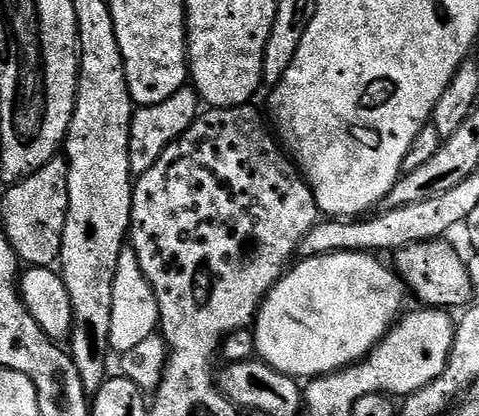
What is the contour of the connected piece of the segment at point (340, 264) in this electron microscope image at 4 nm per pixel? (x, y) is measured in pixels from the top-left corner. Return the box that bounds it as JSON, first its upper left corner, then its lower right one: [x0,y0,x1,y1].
[251,253,407,379]

